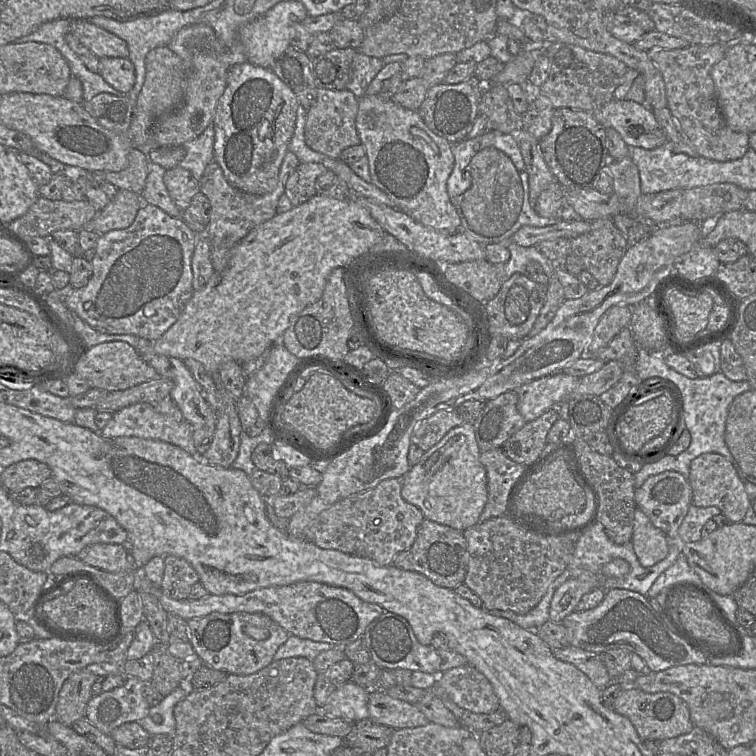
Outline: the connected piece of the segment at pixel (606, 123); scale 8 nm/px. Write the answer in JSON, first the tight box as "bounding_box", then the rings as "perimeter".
{"bounding_box":[592,99,668,150],"perimeter":[[[612,99],[592,114],[605,128],[615,129],[628,147],[653,150],[668,141],[651,109],[644,104]]]}

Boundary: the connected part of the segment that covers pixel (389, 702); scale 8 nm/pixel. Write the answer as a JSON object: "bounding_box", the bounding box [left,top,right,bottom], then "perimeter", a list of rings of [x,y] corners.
{"bounding_box":[369,690,429,730],"perimeter":[[[370,690],[369,719],[394,730],[424,726],[429,720],[416,704],[392,698],[381,690]]]}

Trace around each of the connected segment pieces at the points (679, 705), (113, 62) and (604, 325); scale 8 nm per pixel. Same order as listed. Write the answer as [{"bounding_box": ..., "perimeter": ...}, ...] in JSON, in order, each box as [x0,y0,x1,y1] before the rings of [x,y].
[{"bounding_box":[612,688,694,741],"perimeter":[[[637,688],[624,689],[612,708],[631,721],[642,741],[663,741],[688,734],[694,728],[687,704],[670,692],[646,693]]]},{"bounding_box":[99,58,135,94],"perimeter":[[[99,58],[99,72],[114,89],[127,94],[135,84],[135,67],[128,58]]]},{"bounding_box":[587,305,632,353],"perimeter":[[[614,305],[600,318],[587,353],[593,353],[605,347],[622,329],[629,327],[632,309],[627,305]]]}]

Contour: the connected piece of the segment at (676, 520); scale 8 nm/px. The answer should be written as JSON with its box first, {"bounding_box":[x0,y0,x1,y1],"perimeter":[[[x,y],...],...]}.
{"bounding_box":[635,471,692,540],"perimeter":[[[665,471],[649,477],[635,491],[636,507],[639,507],[652,524],[662,530],[669,540],[677,539],[678,529],[692,504],[692,489],[689,481],[680,473]]]}

